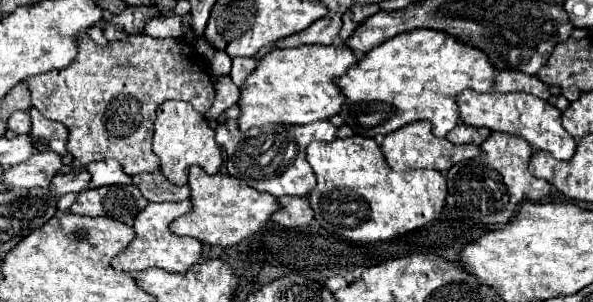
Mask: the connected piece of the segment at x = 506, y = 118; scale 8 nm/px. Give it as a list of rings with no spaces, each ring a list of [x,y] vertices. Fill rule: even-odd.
[[[463,90],[455,96],[455,102],[457,102],[463,124],[477,126],[477,128],[485,126],[489,130],[499,130],[499,132],[509,132],[509,134],[521,136],[533,148],[551,152],[557,160],[569,160],[577,148],[577,142],[561,126],[561,112],[555,106],[551,106],[547,100],[541,100],[533,94],[527,94],[527,92],[477,94],[473,90]]]

